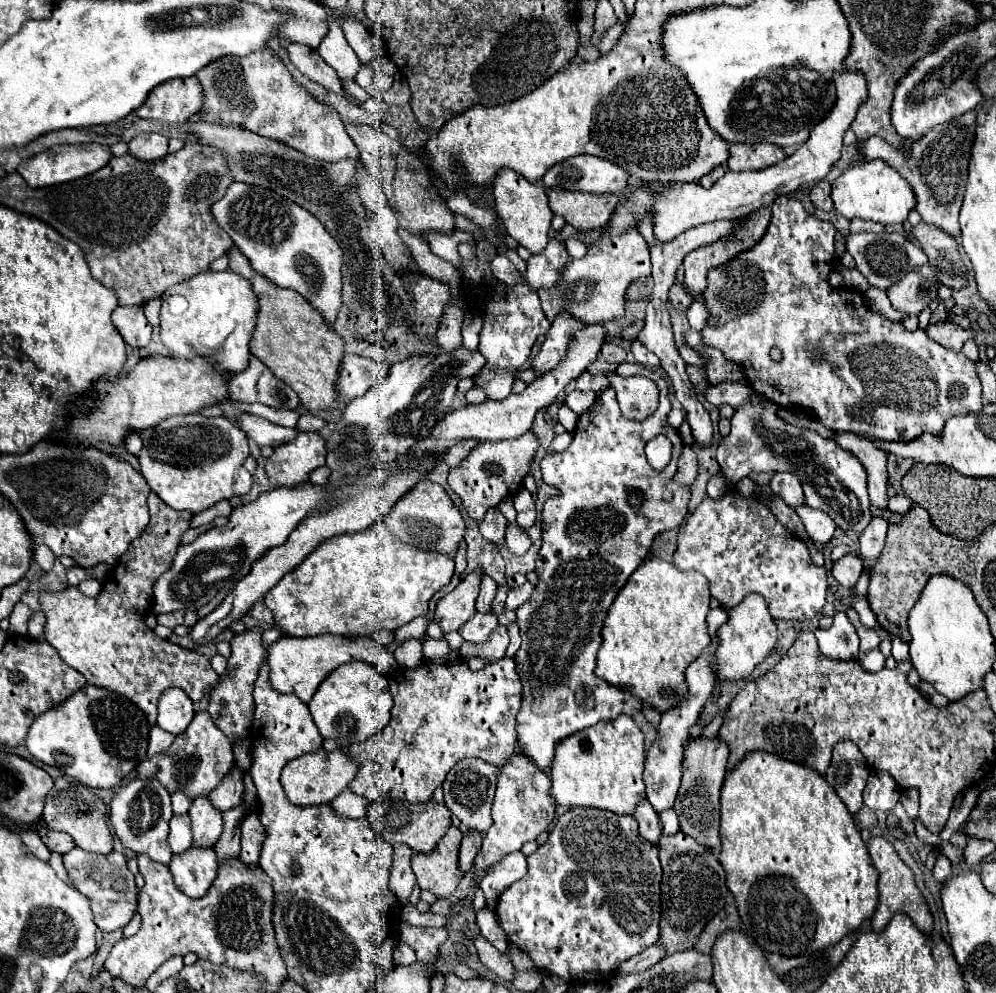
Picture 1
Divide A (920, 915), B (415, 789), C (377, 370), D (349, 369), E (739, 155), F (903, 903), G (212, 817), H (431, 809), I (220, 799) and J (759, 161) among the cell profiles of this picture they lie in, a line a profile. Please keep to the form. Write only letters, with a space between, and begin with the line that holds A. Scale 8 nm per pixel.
A F
B
C D
E J
G
H
I

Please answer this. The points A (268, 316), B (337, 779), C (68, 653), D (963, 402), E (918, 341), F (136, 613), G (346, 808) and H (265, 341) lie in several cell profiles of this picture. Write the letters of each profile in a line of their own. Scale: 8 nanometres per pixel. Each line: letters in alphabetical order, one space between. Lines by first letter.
A H
B
C F
D E
G

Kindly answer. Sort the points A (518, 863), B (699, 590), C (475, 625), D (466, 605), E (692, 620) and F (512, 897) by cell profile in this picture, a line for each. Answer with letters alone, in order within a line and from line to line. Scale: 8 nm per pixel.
A
B E
C
D
F

